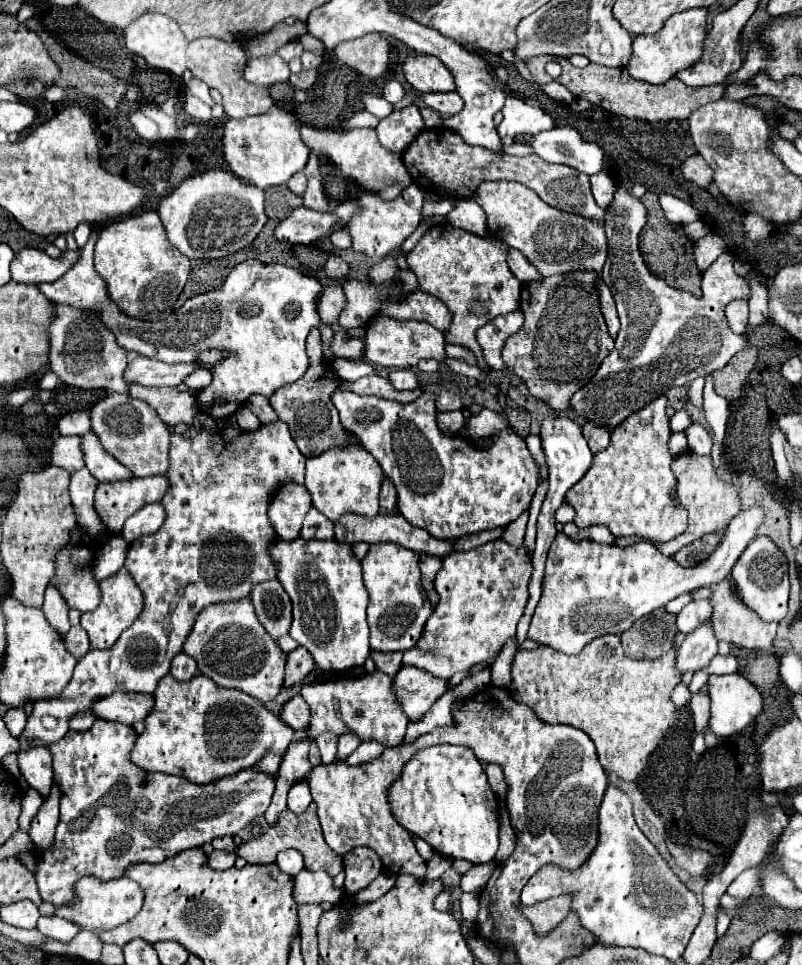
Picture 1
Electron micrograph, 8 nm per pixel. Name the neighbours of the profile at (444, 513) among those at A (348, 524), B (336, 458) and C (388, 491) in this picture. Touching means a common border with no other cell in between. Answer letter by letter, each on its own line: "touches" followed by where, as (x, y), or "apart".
A: touches (422, 528)
B: touches (373, 457)
C: touches (395, 489)

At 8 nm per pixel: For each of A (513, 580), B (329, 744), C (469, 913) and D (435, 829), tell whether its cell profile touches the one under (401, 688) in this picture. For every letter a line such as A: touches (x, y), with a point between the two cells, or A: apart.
A: touches (426, 670)
B: apart
C: apart
D: apart

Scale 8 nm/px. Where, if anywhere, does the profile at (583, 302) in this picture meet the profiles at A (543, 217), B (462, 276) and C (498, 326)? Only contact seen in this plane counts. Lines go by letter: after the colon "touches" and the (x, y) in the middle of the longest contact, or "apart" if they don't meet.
A: touches (572, 270)
B: touches (520, 296)
C: touches (509, 336)

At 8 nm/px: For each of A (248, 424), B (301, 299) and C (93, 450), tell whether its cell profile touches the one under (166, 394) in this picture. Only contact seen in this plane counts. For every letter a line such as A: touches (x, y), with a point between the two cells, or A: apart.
A: apart
B: touches (197, 403)
C: apart

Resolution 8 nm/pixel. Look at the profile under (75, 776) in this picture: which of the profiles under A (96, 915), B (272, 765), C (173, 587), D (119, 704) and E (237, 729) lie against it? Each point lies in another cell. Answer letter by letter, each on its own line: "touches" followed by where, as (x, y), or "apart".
A: touches (81, 880)
B: touches (264, 771)
C: touches (59, 738)
D: touches (114, 721)
E: touches (177, 775)

